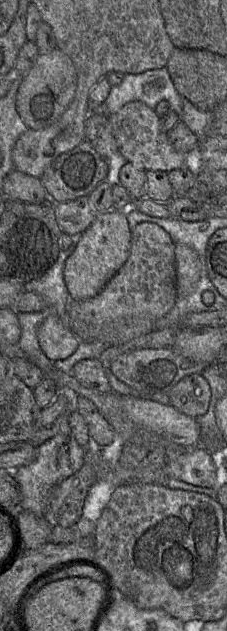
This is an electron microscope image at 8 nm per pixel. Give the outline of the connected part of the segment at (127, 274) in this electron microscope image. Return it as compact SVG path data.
M140 222L132 228L130 255L124 265L94 297L72 300L70 309L76 309L86 324L96 324L125 316L139 316L158 320L168 314L177 302L175 245L169 233L153 222Z

